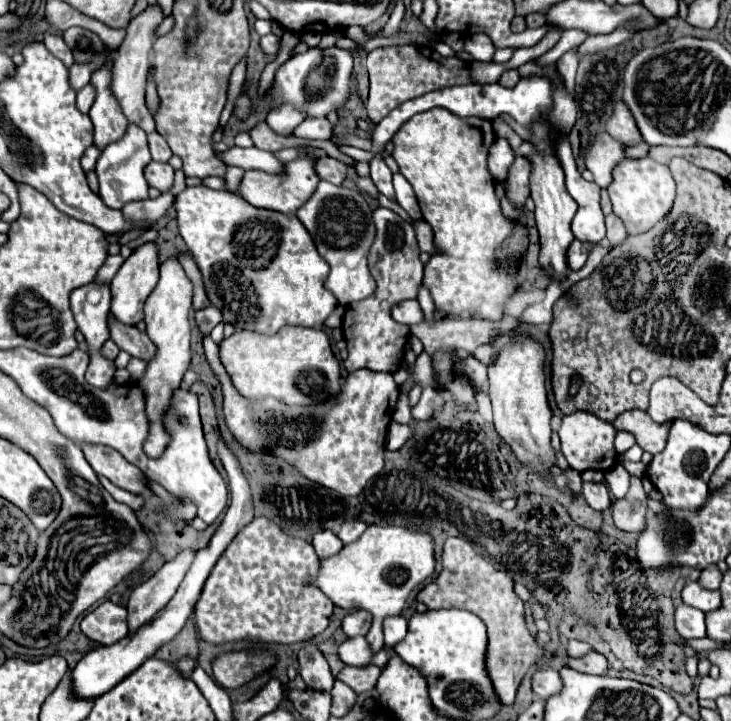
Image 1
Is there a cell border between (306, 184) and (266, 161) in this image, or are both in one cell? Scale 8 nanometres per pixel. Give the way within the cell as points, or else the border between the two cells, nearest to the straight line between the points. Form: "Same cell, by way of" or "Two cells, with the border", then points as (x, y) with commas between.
Two cells, with the border (246, 171), (261, 170), (262, 172), (268, 174), (280, 175), (285, 174), (286, 164)

